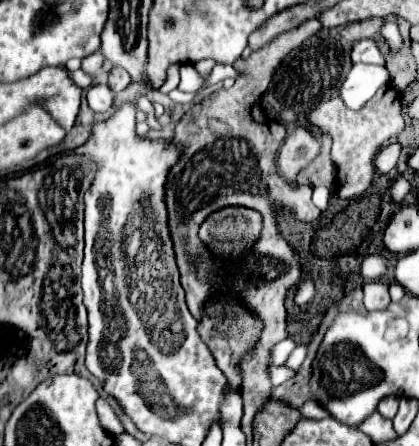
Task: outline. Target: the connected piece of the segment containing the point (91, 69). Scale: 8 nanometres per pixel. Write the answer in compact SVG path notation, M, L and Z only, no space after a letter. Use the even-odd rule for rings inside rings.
M94 52L92 56L82 60L82 70L88 72L90 76L96 76L96 72L102 68L102 64L104 64L104 56L100 52Z

